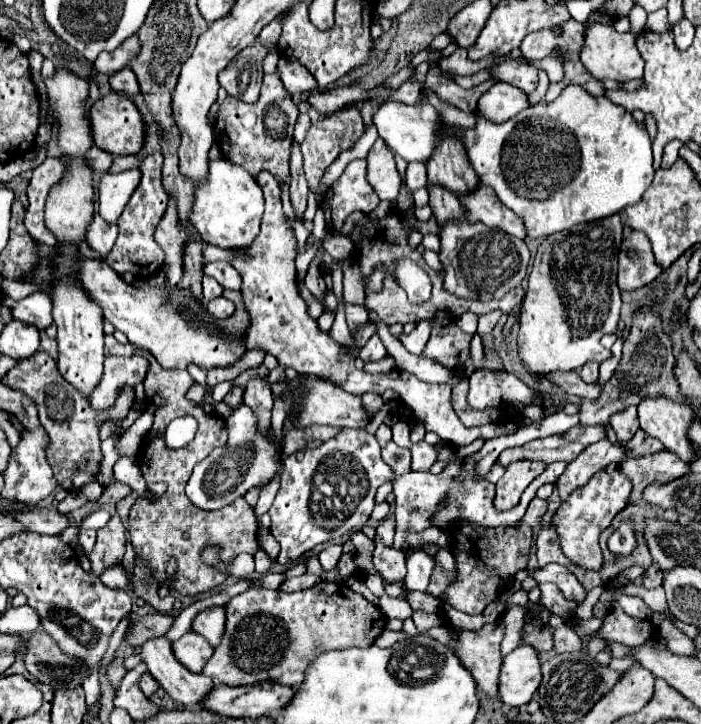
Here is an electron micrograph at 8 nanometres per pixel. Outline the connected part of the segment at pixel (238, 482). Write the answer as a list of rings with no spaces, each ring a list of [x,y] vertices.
[[[240,404],[226,420],[226,428],[228,444],[220,450],[222,454],[204,458],[204,462],[194,468],[186,484],[186,496],[202,510],[224,508],[232,500],[244,496],[250,488],[264,488],[278,474],[280,462],[284,458],[283,442],[276,444],[272,431],[264,434],[258,430],[256,414],[248,406]]]

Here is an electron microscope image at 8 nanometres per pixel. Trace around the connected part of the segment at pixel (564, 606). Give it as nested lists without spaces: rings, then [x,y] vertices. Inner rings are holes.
[[[548,582],[538,585],[541,598],[536,604],[544,605],[550,612],[561,617],[569,617],[575,614],[576,603],[568,602],[556,584]]]

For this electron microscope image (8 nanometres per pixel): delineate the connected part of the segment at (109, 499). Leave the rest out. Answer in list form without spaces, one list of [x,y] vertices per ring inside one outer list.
[[[114,482],[112,486],[108,486],[102,494],[102,498],[98,502],[106,502],[106,504],[118,504],[120,500],[124,500],[128,494],[132,492],[130,486],[122,484],[122,482]]]

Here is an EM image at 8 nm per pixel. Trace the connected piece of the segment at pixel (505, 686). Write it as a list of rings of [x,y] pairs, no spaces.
[[[520,644],[502,662],[498,678],[498,698],[510,708],[526,706],[538,690],[540,680],[542,674],[536,650],[532,650],[532,646]]]

